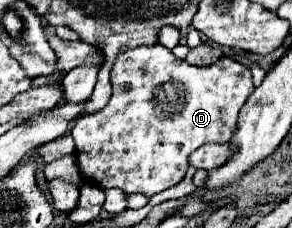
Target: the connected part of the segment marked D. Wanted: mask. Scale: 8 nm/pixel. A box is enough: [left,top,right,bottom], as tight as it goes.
[72,43,254,197]

